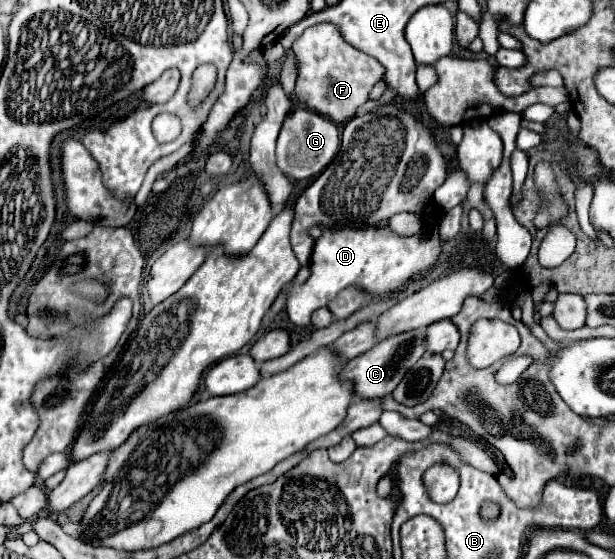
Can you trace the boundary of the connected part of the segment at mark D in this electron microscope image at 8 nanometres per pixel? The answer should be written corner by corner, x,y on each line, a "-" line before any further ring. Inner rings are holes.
370,228
370,230
324,230
324,234
315,241
310,268
312,274
304,284
294,284
286,294
286,310
294,326
308,328
310,316
316,308
332,302
340,290
350,284
362,286
372,296
388,296
400,290
408,280
422,276
438,260
442,250
438,228
426,230
420,234
402,238
392,234
388,228

